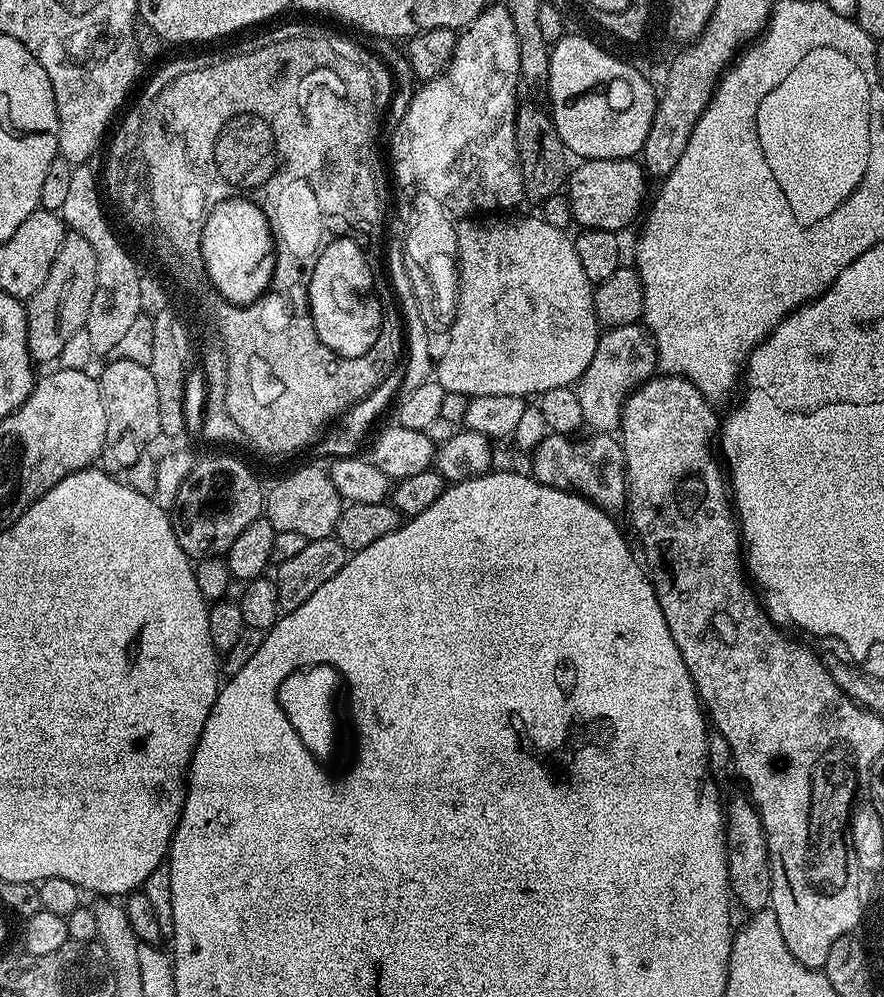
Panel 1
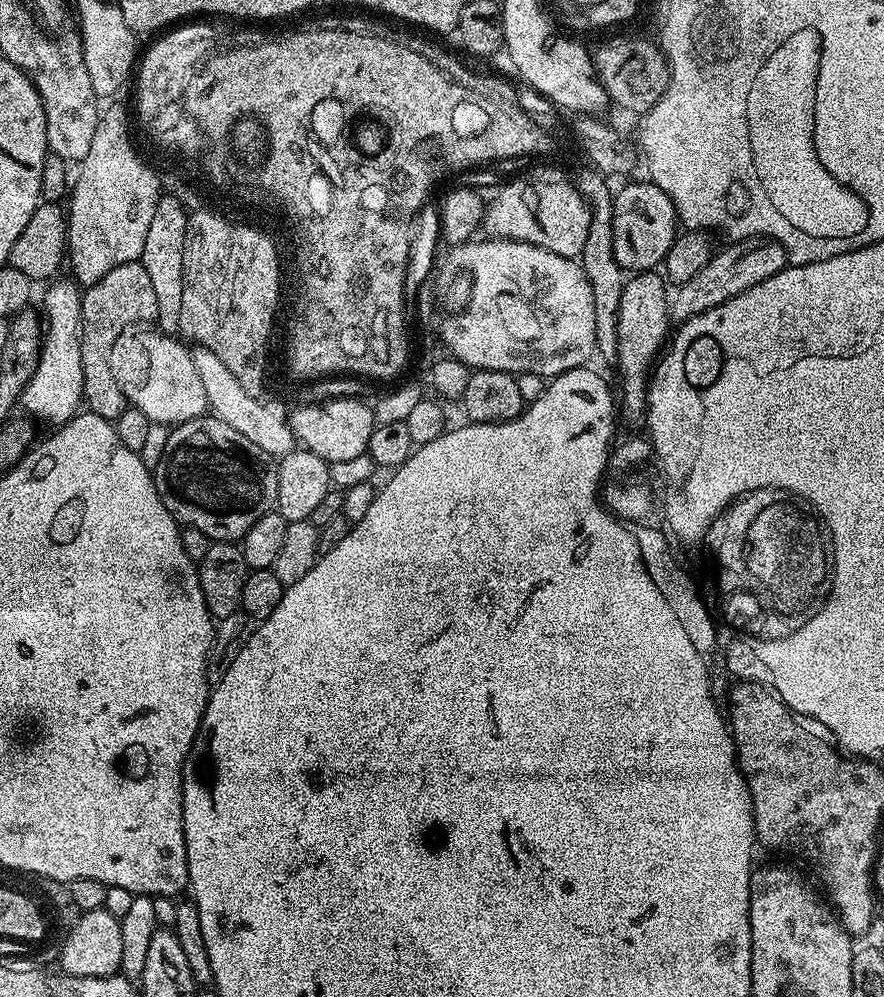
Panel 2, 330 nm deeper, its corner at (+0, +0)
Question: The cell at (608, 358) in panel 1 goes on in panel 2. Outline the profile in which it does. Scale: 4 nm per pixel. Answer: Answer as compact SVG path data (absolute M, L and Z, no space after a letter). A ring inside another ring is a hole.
M751 236L745 240L738 240L727 245L715 253L710 262L706 262L706 266L702 266L702 270L698 270L698 274L694 274L694 278L690 278L690 282L679 285L671 293L670 296L670 316L673 321L683 322L694 318L698 314L702 314L706 310L710 310L714 306L724 304L730 298L734 298L738 294L742 294L746 290L750 290L754 286L758 286L758 282L766 282L766 278L770 278L774 274L778 274L788 264L788 255L786 250L769 236Z

